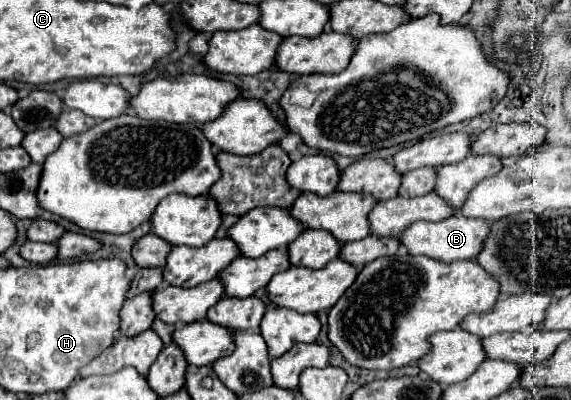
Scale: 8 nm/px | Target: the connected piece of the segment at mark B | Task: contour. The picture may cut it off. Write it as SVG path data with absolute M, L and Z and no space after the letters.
M453 214L439 222L413 222L403 230L399 242L409 250L411 256L429 256L439 262L455 262L455 260L473 260L479 254L479 246L483 246L483 238L487 238L489 224L479 218L465 218L461 214Z

